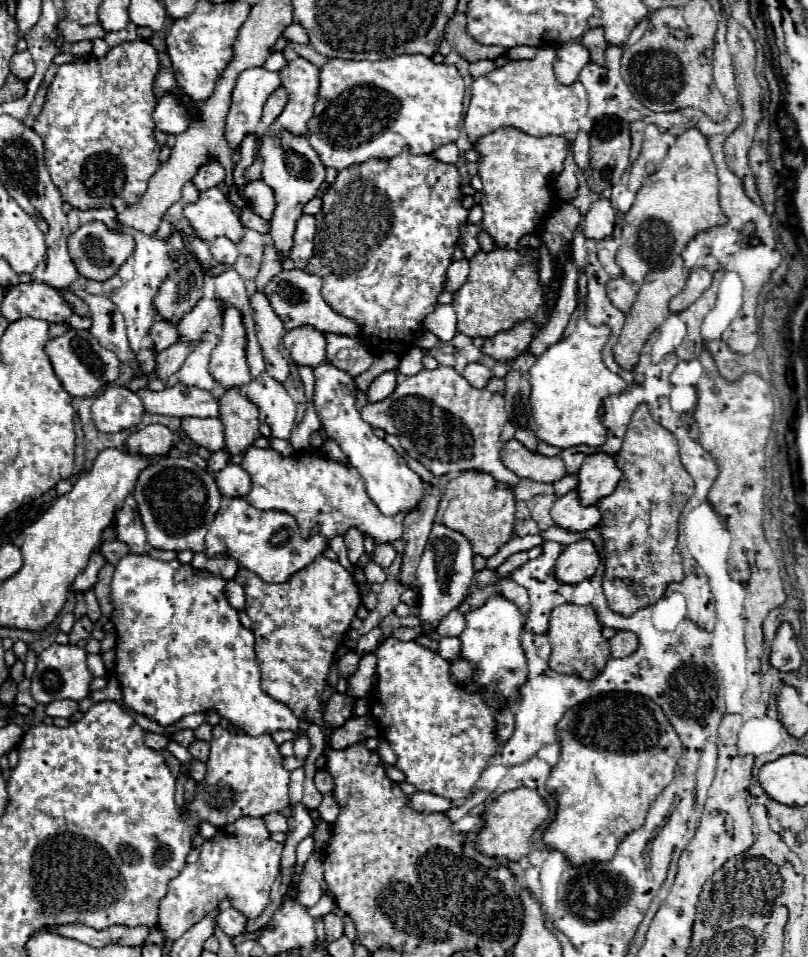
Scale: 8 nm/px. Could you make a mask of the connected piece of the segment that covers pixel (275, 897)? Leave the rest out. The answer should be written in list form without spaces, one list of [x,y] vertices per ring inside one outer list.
[[[304,804],[292,806],[292,816],[288,818],[288,832],[286,832],[282,860],[280,860],[280,876],[276,878],[276,884],[272,884],[272,900],[270,900],[268,908],[256,920],[252,920],[248,924],[248,932],[254,932],[254,930],[262,928],[272,918],[272,912],[276,912],[276,908],[280,906],[280,900],[288,890],[290,876],[292,876],[292,870],[294,870],[296,846],[298,846],[300,840],[310,836],[314,832],[314,828],[316,828],[316,824],[310,818],[310,812],[308,812],[306,806]]]

